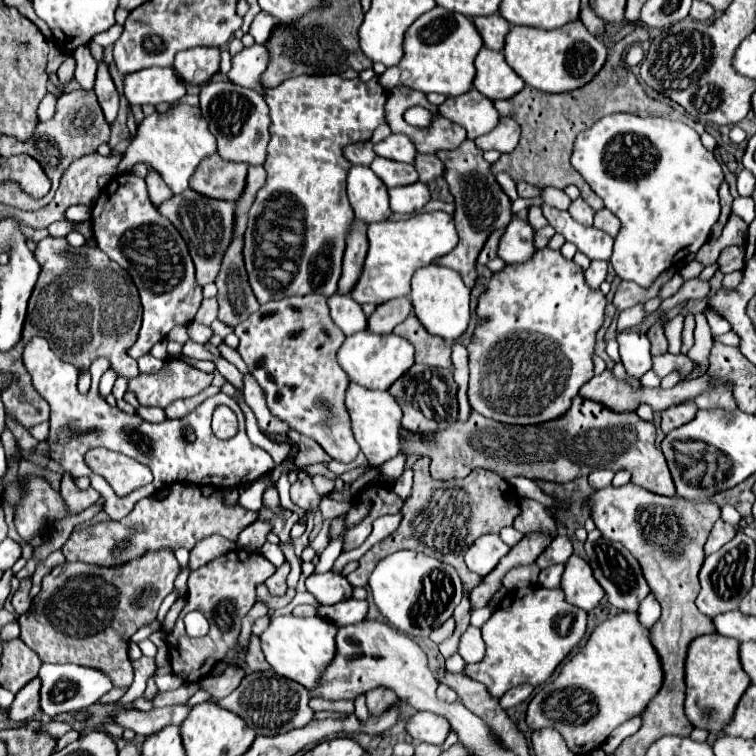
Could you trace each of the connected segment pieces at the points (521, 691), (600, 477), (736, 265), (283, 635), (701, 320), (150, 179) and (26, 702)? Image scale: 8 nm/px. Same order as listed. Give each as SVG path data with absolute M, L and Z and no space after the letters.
M522 684L522 686L516 686L516 688L510 688L502 698L500 698L500 706L506 710L510 706L516 706L520 702L524 702L532 692L532 686L530 684Z
M596 470L588 476L588 484L594 488L594 490L602 490L606 486L612 484L612 478L614 478L614 472L610 470Z
M730 246L720 254L720 270L724 274L742 270L744 264L744 248L742 246Z
M286 614L272 618L270 626L262 632L260 642L268 664L278 676L294 680L312 690L314 684L318 682L318 672L322 672L324 664L328 664L330 658L334 658L336 652L334 636L336 636L336 626L322 620L320 616L298 618L294 614Z
M703 312L695 314L694 345L688 352L688 357L694 362L694 371L685 379L692 380L706 374L709 368L709 353L713 345L710 326Z
M150 168L150 176L146 176L146 184L148 184L148 194L150 194L150 200L154 202L154 206L160 206L162 202L172 198L170 188L166 188L166 184L162 184L162 176L158 176L158 172L152 172L152 168Z
M38 678L26 684L14 698L8 708L8 720L12 722L26 722L38 712Z

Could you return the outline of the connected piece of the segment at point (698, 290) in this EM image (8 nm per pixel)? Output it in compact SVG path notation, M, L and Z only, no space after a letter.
M692 278L692 280L686 280L682 284L682 288L672 296L672 298L666 298L664 300L664 310L670 310L678 304L684 304L692 298L706 298L710 292L710 282L708 280L700 280L700 278Z

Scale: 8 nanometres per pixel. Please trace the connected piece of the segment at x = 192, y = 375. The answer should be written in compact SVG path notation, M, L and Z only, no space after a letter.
M168 358L156 374L140 374L130 378L128 390L136 392L142 406L166 408L178 398L200 394L212 382L212 374L188 366L184 360Z

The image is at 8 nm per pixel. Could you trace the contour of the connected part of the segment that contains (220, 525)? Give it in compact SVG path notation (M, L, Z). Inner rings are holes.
M174 484L170 488L170 496L166 500L156 500L156 498L146 498L146 500L140 500L134 508L134 512L130 512L130 516L126 516L124 520L120 522L98 522L98 524L92 524L90 528L86 530L74 530L72 536L68 538L68 542L64 544L64 556L68 562L74 562L74 560L82 560L82 562L88 562L88 564L102 564L102 566L114 566L114 564L124 564L126 560L130 560L130 556L134 556L134 548L150 548L150 550L156 550L156 548L194 548L194 544L202 538L208 538L212 534L220 534L232 542L238 540L240 532L250 526L252 522L258 520L258 512L252 512L252 510L246 510L242 508L240 504L234 504L234 506L228 506L224 504L224 494L222 490L214 490L214 494L210 496L202 496L200 488L198 486L192 486L192 484Z

